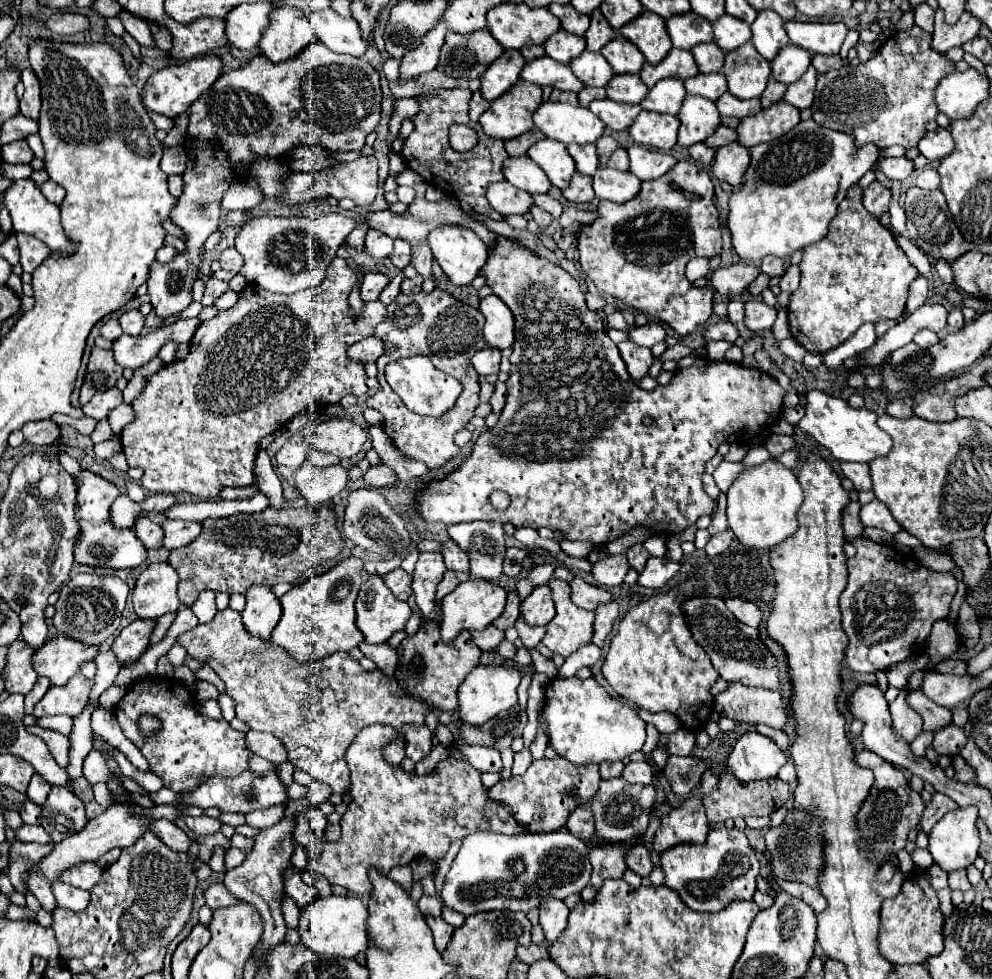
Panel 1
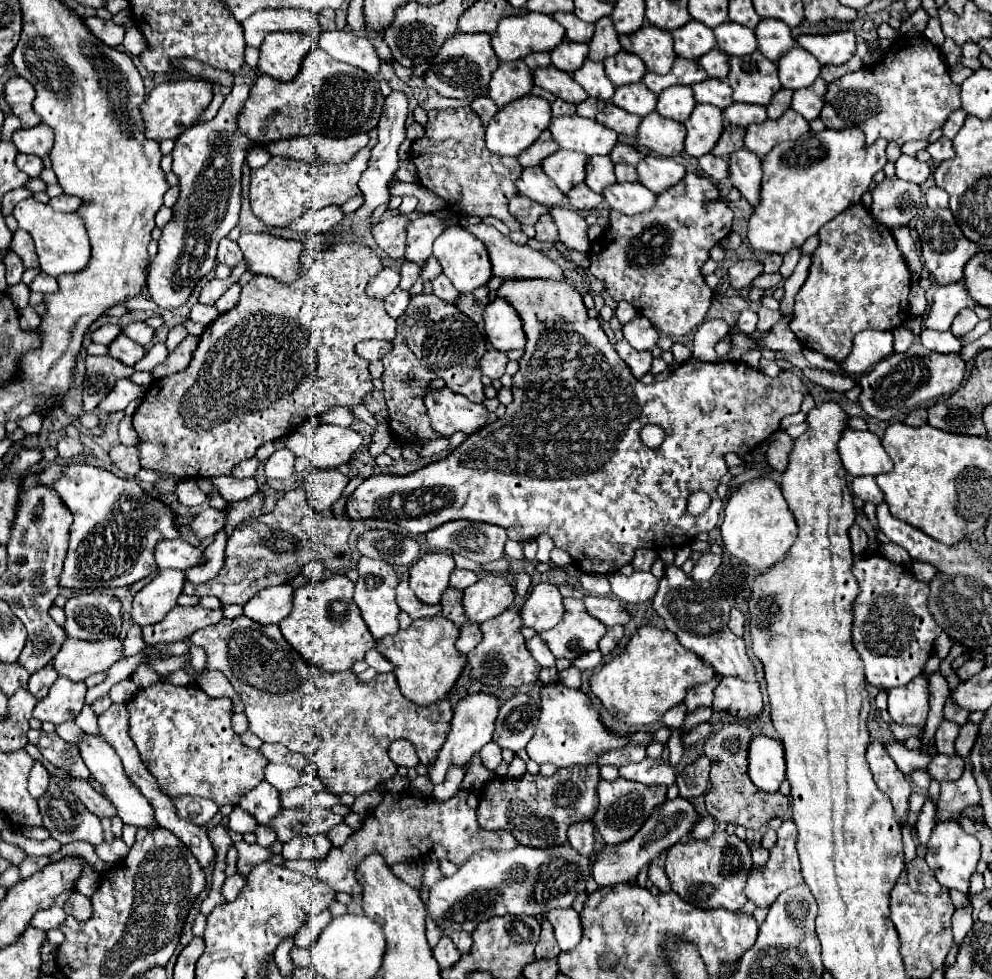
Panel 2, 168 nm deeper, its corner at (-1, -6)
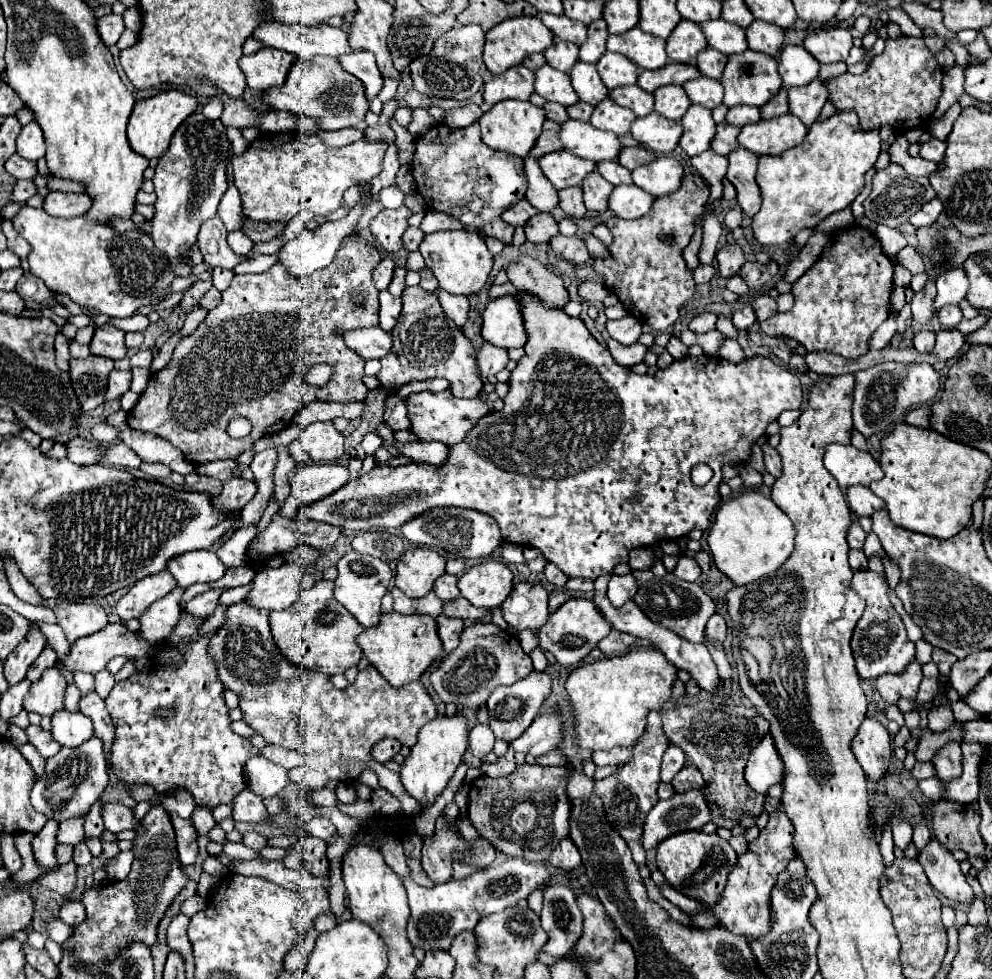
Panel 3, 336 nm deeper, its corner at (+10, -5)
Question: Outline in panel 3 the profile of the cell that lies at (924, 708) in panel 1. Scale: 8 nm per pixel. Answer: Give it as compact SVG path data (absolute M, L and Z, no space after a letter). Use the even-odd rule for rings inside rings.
M950 742L944 748L940 748L940 752L934 756L932 764L936 768L936 778L940 778L942 782L956 780L962 774L960 744L958 742Z

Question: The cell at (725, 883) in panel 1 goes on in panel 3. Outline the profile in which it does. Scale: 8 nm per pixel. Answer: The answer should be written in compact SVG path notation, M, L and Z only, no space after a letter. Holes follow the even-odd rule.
M702 830L672 834L656 848L656 864L658 870L666 876L668 884L672 884L678 892L684 892L686 896L702 902L716 902L720 898L736 858L736 852L726 840L722 840L718 834L704 834Z

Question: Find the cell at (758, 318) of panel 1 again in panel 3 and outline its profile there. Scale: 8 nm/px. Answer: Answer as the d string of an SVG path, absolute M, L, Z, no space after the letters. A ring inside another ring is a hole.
M764 294L764 296L758 296L758 298L754 300L752 308L756 310L758 322L762 322L762 320L766 320L766 318L770 318L770 316L774 316L774 314L778 312L776 300L774 300L772 296L768 296L768 294Z

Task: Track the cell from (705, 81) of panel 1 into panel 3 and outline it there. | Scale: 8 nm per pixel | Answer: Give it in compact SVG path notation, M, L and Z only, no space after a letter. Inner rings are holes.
M700 76L698 80L684 84L684 90L686 90L688 98L692 100L692 104L700 104L700 106L706 106L706 108L716 108L718 104L722 104L724 88L722 88L720 80Z

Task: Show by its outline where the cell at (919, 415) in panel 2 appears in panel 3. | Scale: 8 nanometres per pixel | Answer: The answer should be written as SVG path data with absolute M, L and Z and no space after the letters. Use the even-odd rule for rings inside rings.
M926 404L926 406L914 408L912 412L906 414L906 422L912 424L912 426L920 426L920 428L930 426L930 406Z

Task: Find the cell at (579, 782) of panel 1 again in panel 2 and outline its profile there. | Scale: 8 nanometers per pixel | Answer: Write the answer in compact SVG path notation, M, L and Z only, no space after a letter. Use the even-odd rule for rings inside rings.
M591 765L589 769L563 767L555 775L531 775L525 773L521 779L495 777L491 779L479 799L477 821L483 829L497 831L505 829L515 833L521 845L531 847L555 847L567 843L567 829L579 821L591 821L597 809L597 783L599 767Z

